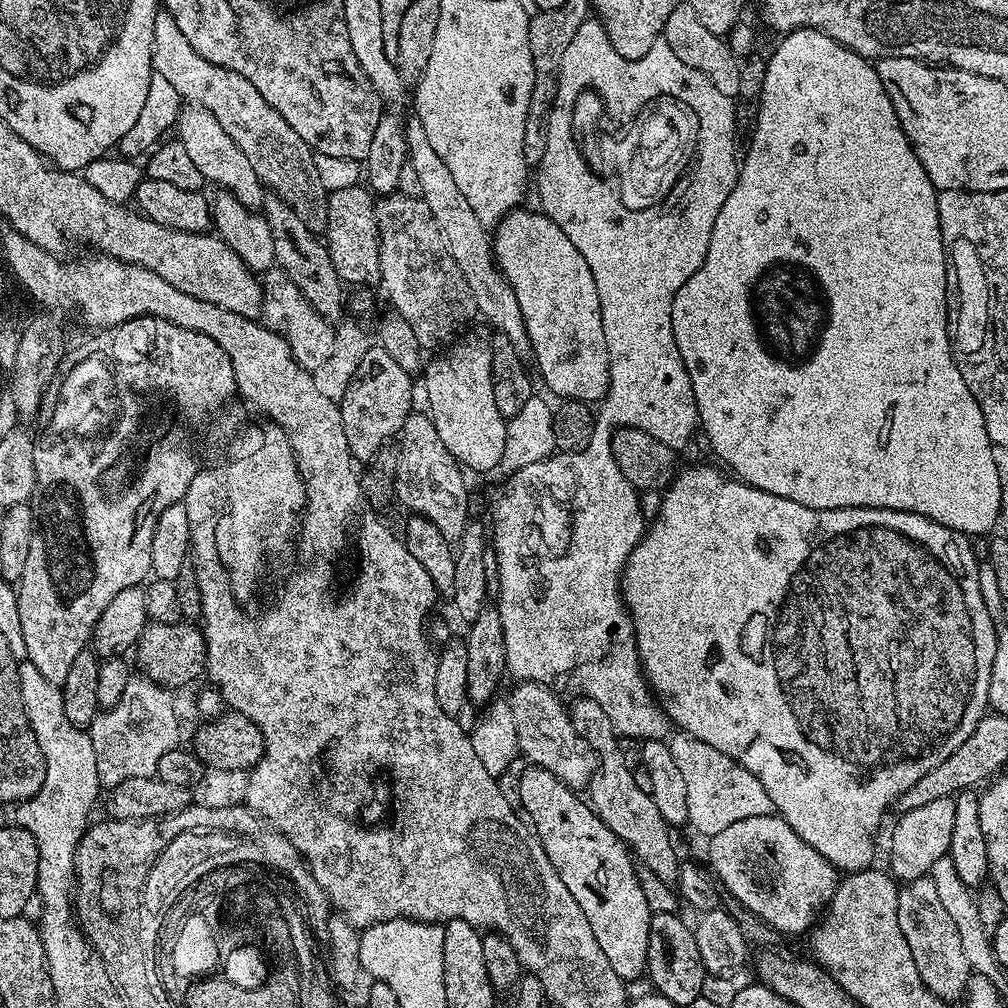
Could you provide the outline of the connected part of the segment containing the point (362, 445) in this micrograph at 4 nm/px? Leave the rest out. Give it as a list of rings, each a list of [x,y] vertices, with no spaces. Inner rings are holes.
[[[372,346],[361,365],[348,381],[345,394],[338,401],[342,414],[342,430],[346,430],[346,446],[350,446],[353,461],[372,461],[385,446],[403,433],[404,423],[412,405],[413,377],[386,350]]]

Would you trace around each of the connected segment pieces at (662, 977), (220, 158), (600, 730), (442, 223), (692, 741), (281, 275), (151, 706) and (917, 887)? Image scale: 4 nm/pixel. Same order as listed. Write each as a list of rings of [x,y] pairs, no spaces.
[[[652,913],[650,930],[648,931],[648,966],[647,979],[651,980],[652,987],[661,996],[678,1006],[685,1006],[698,999],[704,989],[706,973],[702,966],[702,954],[698,954],[696,933],[680,917],[680,914]]]
[[[193,103],[181,107],[180,119],[176,121],[175,131],[178,133],[180,144],[186,146],[194,166],[207,183],[209,180],[210,183],[232,192],[228,194],[249,210],[259,209],[263,205],[266,195],[265,184],[258,178],[258,174],[254,174],[254,166],[250,166],[250,158],[246,158],[246,154],[242,154],[242,150],[234,146],[234,138],[230,138],[230,134],[222,130],[218,118],[214,118],[210,110]]]
[[[580,698],[576,705],[571,705],[570,713],[574,730],[599,757],[599,767],[586,789],[592,807],[596,809],[605,826],[614,830],[614,834],[635,853],[645,869],[653,871],[662,882],[675,885],[680,879],[682,857],[676,853],[676,844],[672,841],[673,829],[662,818],[658,806],[654,806],[652,793],[641,781],[639,784],[635,774],[628,769],[628,760],[620,749],[621,741],[610,718],[606,718],[606,710],[602,710],[598,702]]]
[[[418,116],[405,121],[404,133],[407,138],[409,165],[412,165],[420,186],[421,199],[430,207],[435,222],[447,242],[448,252],[458,263],[462,276],[466,278],[466,284],[470,287],[471,296],[474,298],[477,313],[489,321],[486,321],[499,335],[509,339],[513,343],[518,356],[526,359],[531,357],[532,344],[526,330],[525,319],[522,318],[521,306],[513,286],[501,273],[493,254],[492,236],[487,225],[482,223],[477,214],[470,207],[470,202],[463,197],[458,182],[446,162],[438,157],[434,151],[425,121]]]
[[[681,731],[671,737],[670,747],[678,771],[686,782],[688,824],[696,827],[704,838],[711,838],[734,822],[742,822],[742,818],[773,815],[770,794],[762,790],[762,782],[758,782],[750,770],[722,754],[722,750],[714,750],[714,746],[706,746],[706,742]]]
[[[271,268],[265,271],[262,278],[262,287],[264,290],[262,314],[265,321],[271,327],[282,328],[284,337],[291,346],[292,356],[304,369],[314,371],[332,355],[335,327],[322,322],[322,318],[311,306],[309,300],[294,286],[285,272],[279,268]]]
[[[143,674],[131,677],[122,698],[111,710],[101,711],[92,719],[90,735],[94,742],[94,758],[98,758],[98,778],[105,789],[117,788],[122,782],[132,778],[155,776],[161,771],[166,757],[177,751],[180,740],[180,720],[176,717],[176,708],[172,705],[173,693],[149,680]]]
[[[919,876],[901,887],[898,924],[906,938],[906,946],[910,946],[910,954],[914,954],[914,966],[918,966],[922,982],[940,1000],[959,1001],[967,989],[973,971],[962,951],[962,938],[958,938],[958,930],[950,914],[946,914],[946,906],[942,906],[938,898],[935,880],[928,876]]]

